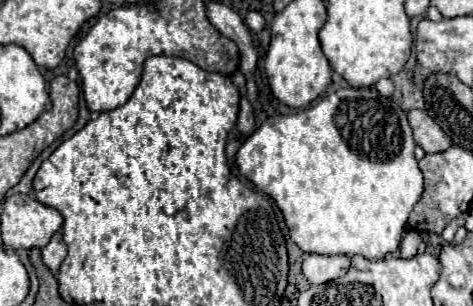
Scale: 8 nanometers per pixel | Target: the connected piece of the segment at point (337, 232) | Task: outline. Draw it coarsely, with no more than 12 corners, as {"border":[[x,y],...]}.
{"border":[[341,88],[237,168],[303,252],[381,260],[423,194],[407,114]]}

